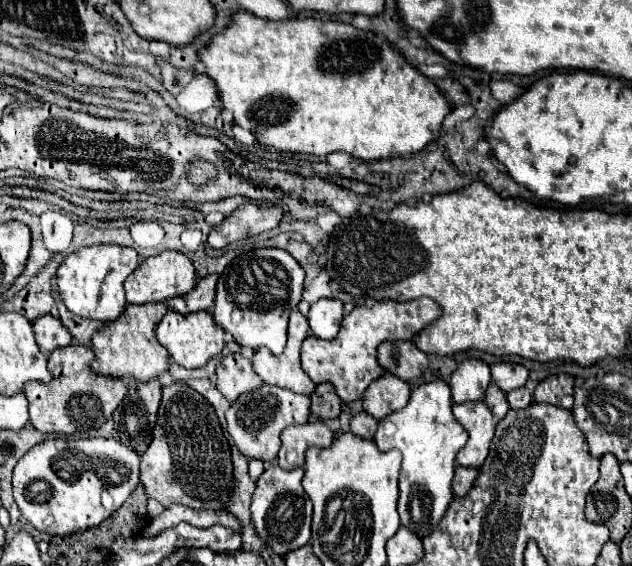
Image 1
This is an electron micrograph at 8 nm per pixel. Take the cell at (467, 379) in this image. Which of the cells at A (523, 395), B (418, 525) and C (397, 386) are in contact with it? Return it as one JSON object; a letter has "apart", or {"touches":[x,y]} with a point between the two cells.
{"A":"apart","B":{"touches":[450,392]},"C":"apart"}

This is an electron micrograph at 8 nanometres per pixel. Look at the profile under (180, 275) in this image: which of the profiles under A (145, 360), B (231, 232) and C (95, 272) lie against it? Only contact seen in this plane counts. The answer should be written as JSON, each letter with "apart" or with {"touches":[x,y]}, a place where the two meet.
{"A":{"touches":[145,303]},"B":"apart","C":{"touches":[125,279]}}

